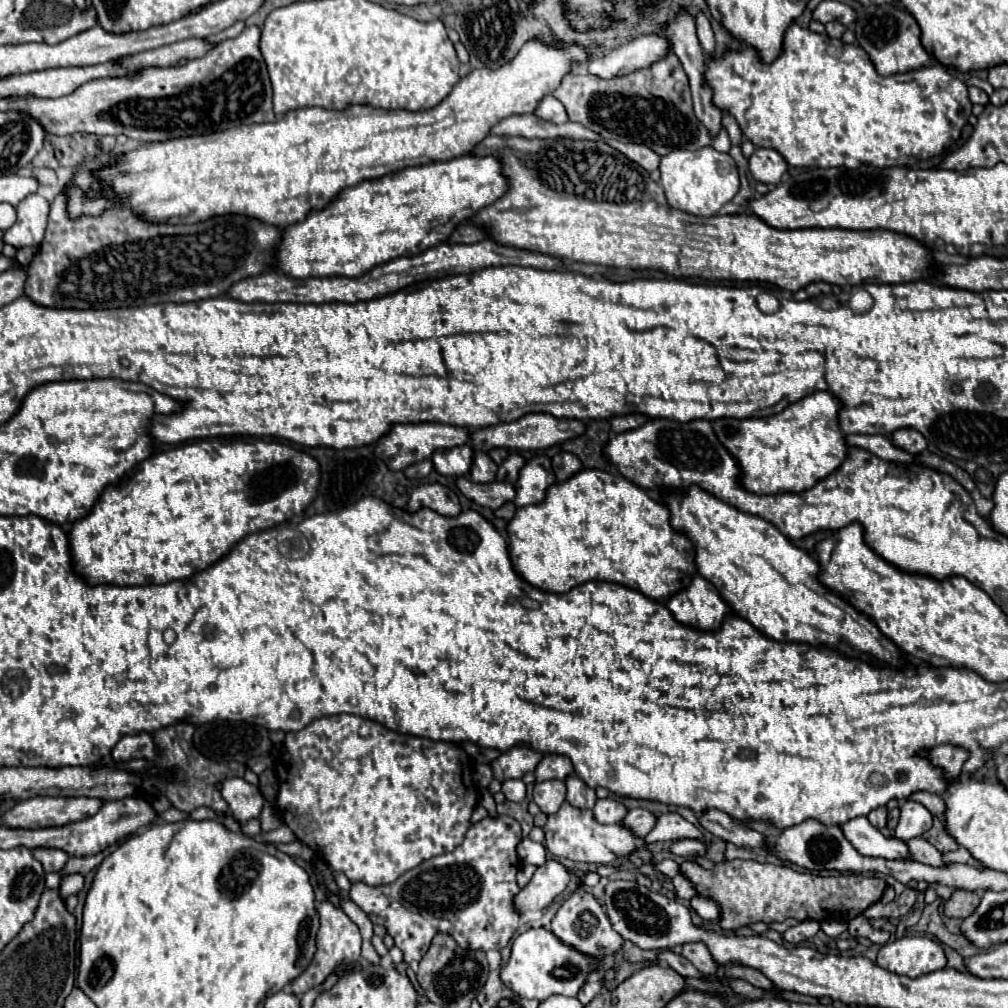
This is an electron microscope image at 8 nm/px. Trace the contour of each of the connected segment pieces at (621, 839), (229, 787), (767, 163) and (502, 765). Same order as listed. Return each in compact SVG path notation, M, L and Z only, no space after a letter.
M562 803L558 813L548 815L548 821L544 825L546 835L546 847L552 851L552 855L570 859L570 861L584 861L584 863L598 863L608 865L614 863L620 857L626 857L634 853L638 847L644 847L646 841L642 837L634 837L626 825L602 825L594 821L594 813L590 809L576 809L570 803Z
M232 777L222 781L222 797L230 805L236 821L248 821L260 815L264 797L256 785L250 785L242 777Z
M758 147L750 157L750 171L756 181L776 185L780 183L780 177L784 175L786 169L788 169L788 163L776 149Z
M514 747L506 753L502 753L494 763L494 777L504 783L508 779L522 779L524 773L534 771L538 767L538 761L542 761L544 753L534 751L534 749L526 749L526 747Z

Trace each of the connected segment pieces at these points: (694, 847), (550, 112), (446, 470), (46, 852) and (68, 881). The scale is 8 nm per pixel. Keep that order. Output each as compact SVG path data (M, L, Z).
M682 839L682 841L676 841L676 843L670 847L670 851L672 851L674 855L684 857L684 859L692 859L692 857L696 857L696 855L702 855L702 857L704 857L704 853L706 853L706 843L704 843L704 841L694 841L694 839Z
M546 95L546 97L540 101L540 105L538 105L538 109L536 109L536 115L538 115L540 119L552 121L552 123L566 123L566 121L568 121L568 113L566 113L564 105L562 105L556 97L552 97L552 95Z
M470 445L440 449L432 455L434 469L442 475L448 475L448 477L468 475L472 461L474 461L474 449Z
M32 849L32 853L44 865L46 873L60 871L68 861L68 855L62 853L62 849Z
M72 873L72 875L64 877L62 887L60 887L60 895L62 895L62 899L64 899L64 897L68 897L68 895L72 895L72 893L78 893L82 887L84 887L84 875Z

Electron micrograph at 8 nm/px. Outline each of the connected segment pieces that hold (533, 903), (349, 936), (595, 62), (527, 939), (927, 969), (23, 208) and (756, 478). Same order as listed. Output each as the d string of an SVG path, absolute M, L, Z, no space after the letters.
M548 859L540 865L532 877L532 881L516 895L514 903L520 913L544 909L558 897L568 883L572 881L572 873L556 859Z
M324 901L318 907L318 913L320 913L320 931L318 931L318 937L316 937L318 951L316 951L312 963L308 965L308 969L298 979L292 981L292 993L298 995L298 997L302 997L310 987L322 983L340 965L360 961L360 945L362 945L360 929L348 919L348 915L340 907L336 907L334 903L330 903L330 901Z
M640 35L620 45L618 49L608 51L602 57L596 57L588 63L588 73L602 79L616 75L628 75L632 71L650 67L670 53L670 41L662 35Z
M540 927L540 929L528 929L526 933L516 937L510 961L504 965L500 979L520 997L544 1001L546 997L552 995L576 997L578 989L586 985L586 977L598 969L600 967L596 957L586 957L586 953L578 953L578 949L558 941L558 937L554 937L552 931Z
M902 937L886 943L876 961L882 969L902 973L906 977L918 977L918 973L932 973L946 967L944 949L928 937Z
M28 195L18 207L18 219L16 223L6 231L4 241L14 245L16 249L20 247L38 247L44 239L46 231L46 221L48 221L48 211L50 203L40 197L40 195Z
M812 393L798 403L792 403L782 413L770 417L748 417L748 419L716 419L712 423L720 443L738 459L742 467L742 485L756 495L778 495L778 493L802 493L812 489L822 477L828 477L846 461L848 445L846 435L838 425L838 409L842 401L834 393Z

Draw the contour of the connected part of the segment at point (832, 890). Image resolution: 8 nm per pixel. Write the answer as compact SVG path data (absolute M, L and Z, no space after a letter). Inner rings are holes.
M684 861L680 873L694 883L698 895L712 899L720 907L720 927L740 929L744 925L764 921L780 923L788 917L796 921L852 921L862 915L872 903L880 901L886 891L886 881L880 877L862 877L861 874L820 877L811 872L792 871L790 867L758 861L724 861L706 871L698 863ZM732 865L740 871L738 877L726 877L726 867Z

